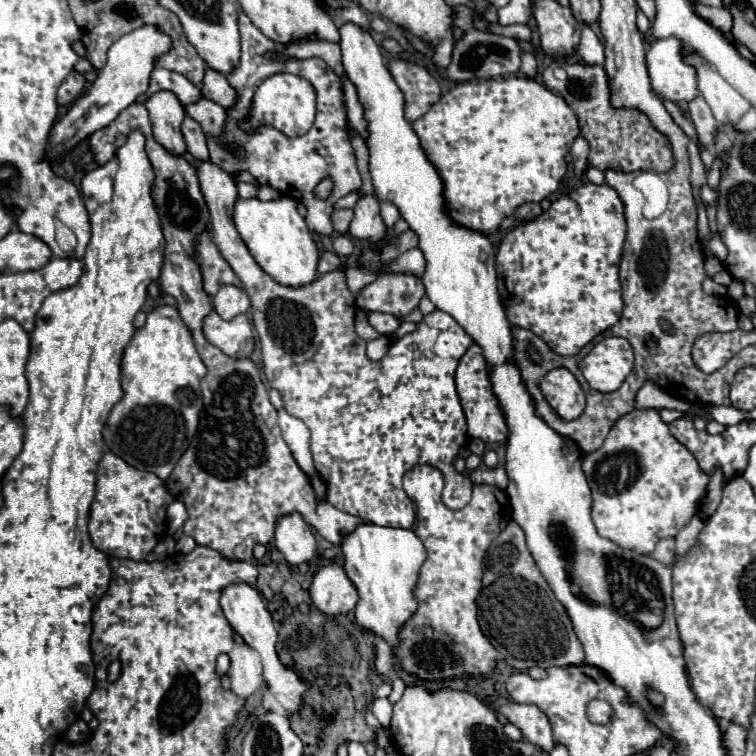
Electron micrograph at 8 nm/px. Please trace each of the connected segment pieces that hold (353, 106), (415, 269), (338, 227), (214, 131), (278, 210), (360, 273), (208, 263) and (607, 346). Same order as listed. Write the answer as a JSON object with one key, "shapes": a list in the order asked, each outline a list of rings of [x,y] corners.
{"shapes":[[[[344,78],[344,98],[346,98],[346,110],[348,110],[348,120],[350,120],[350,124],[360,132],[362,138],[366,138],[368,132],[366,132],[364,110],[362,110],[360,102],[358,102],[356,88],[354,88],[354,84],[352,84],[348,78]]],[[[412,248],[408,252],[404,252],[402,256],[398,256],[394,262],[388,262],[386,268],[392,272],[412,272],[416,276],[422,276],[424,272],[424,256],[418,248]]],[[[346,208],[346,210],[334,210],[332,212],[332,226],[340,234],[346,234],[348,232],[350,220],[352,220],[352,210],[350,208]]],[[[200,98],[200,102],[186,106],[186,114],[202,126],[206,136],[218,138],[226,130],[226,110],[208,98]]],[[[238,198],[234,206],[234,224],[240,238],[248,246],[250,254],[258,262],[258,266],[274,280],[278,280],[278,284],[300,288],[318,280],[320,250],[304,218],[296,210],[296,200],[282,198],[282,200],[260,202],[256,198],[250,200]]],[[[348,268],[346,270],[346,282],[348,282],[348,288],[354,296],[358,294],[358,290],[362,286],[370,284],[374,278],[376,278],[374,272],[368,272],[368,270],[362,270],[362,268]]],[[[202,234],[198,238],[198,250],[196,250],[196,260],[202,268],[202,278],[204,278],[204,290],[208,296],[214,296],[222,284],[234,284],[242,286],[230,264],[222,258],[220,250],[216,244],[210,240],[208,234]]],[[[604,338],[580,362],[580,370],[590,388],[598,392],[614,392],[626,380],[634,366],[632,346],[624,338]]]]}

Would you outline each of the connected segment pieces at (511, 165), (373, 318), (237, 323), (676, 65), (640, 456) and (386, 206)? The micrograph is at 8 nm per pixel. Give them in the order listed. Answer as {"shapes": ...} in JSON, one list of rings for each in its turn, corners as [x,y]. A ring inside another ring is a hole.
{"shapes":[[[[530,78],[476,80],[457,83],[436,102],[430,112],[414,122],[422,148],[444,180],[448,214],[462,226],[492,234],[502,218],[524,202],[542,202],[558,190],[566,174],[566,154],[578,136],[578,120],[564,98]]],[[[368,312],[368,322],[382,336],[392,336],[396,332],[396,328],[400,326],[398,318],[394,318],[392,314],[382,314],[382,312]]],[[[212,308],[212,312],[202,322],[202,330],[208,342],[232,358],[250,356],[254,350],[254,332],[246,314],[238,314],[234,320],[222,320]]],[[[678,38],[654,40],[646,52],[652,88],[658,96],[672,102],[690,102],[698,98],[694,66],[682,60],[682,52],[692,52]]],[[[632,410],[622,416],[610,430],[602,448],[584,456],[582,468],[594,498],[592,520],[598,534],[638,554],[652,554],[658,540],[676,536],[704,504],[710,482],[710,476],[702,472],[694,454],[670,434],[668,424],[660,420],[658,410]]],[[[380,202],[380,216],[382,216],[386,226],[394,226],[394,222],[400,218],[400,212],[398,212],[398,208],[394,204]]]]}

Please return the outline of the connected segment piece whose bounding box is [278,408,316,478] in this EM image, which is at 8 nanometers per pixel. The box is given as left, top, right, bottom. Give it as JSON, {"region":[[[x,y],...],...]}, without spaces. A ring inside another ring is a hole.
{"region":[[[280,408],[278,426],[282,430],[282,438],[286,440],[288,448],[292,450],[292,456],[298,462],[298,466],[302,468],[302,472],[308,478],[314,478],[316,470],[314,470],[312,454],[310,454],[310,430],[306,428],[306,424],[302,420],[290,416],[284,408]]]}

